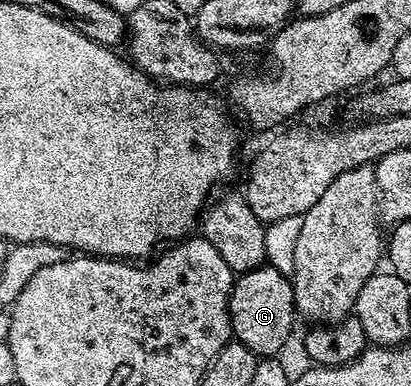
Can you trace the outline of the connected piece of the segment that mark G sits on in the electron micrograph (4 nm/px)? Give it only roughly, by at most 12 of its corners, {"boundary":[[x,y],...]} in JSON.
{"boundary":[[270,264],[230,292],[230,331],[274,359],[296,322],[294,282]]}

